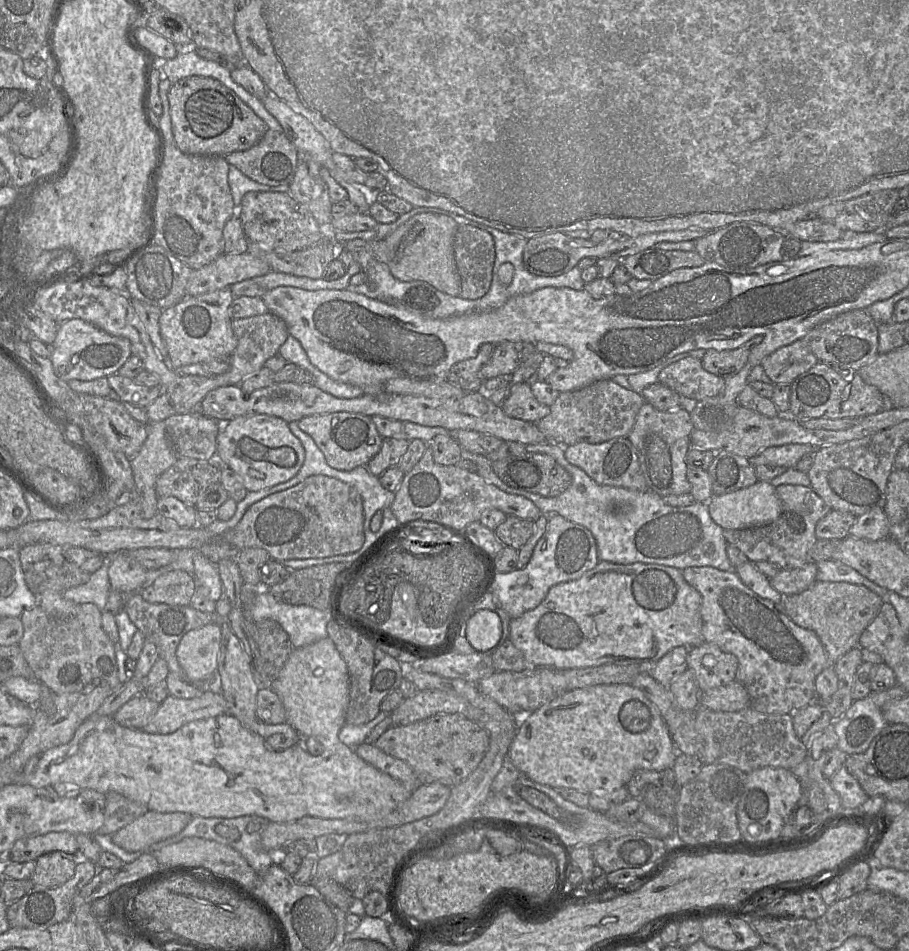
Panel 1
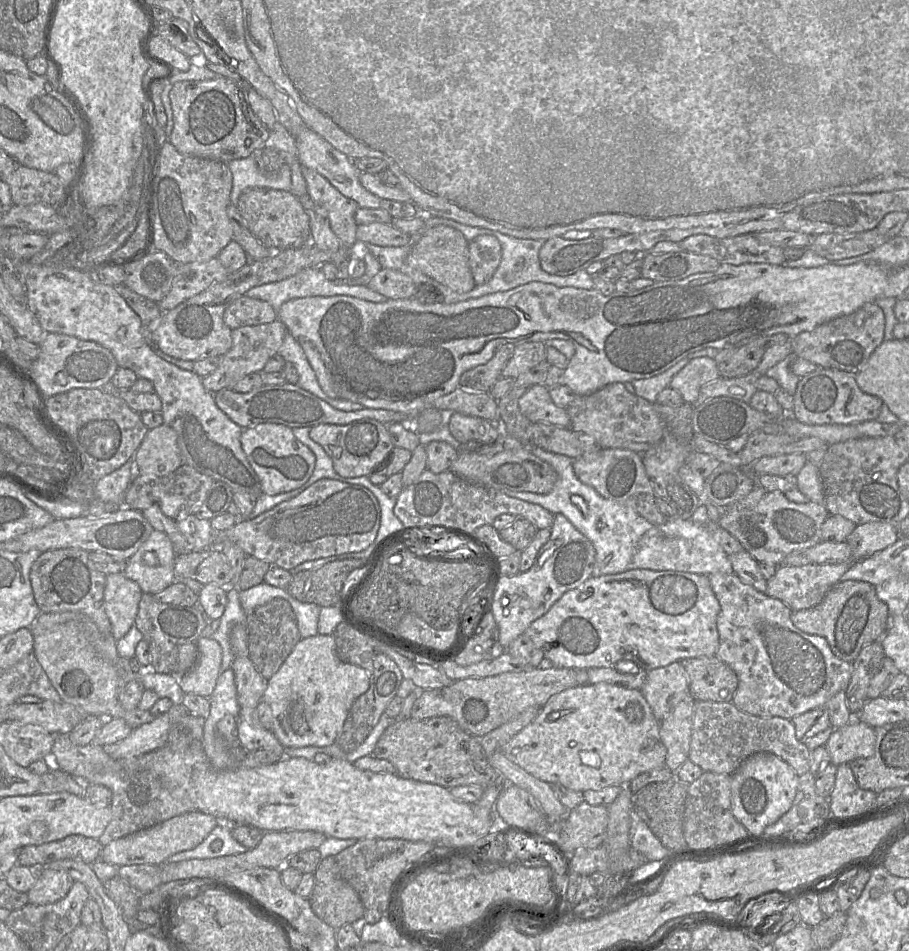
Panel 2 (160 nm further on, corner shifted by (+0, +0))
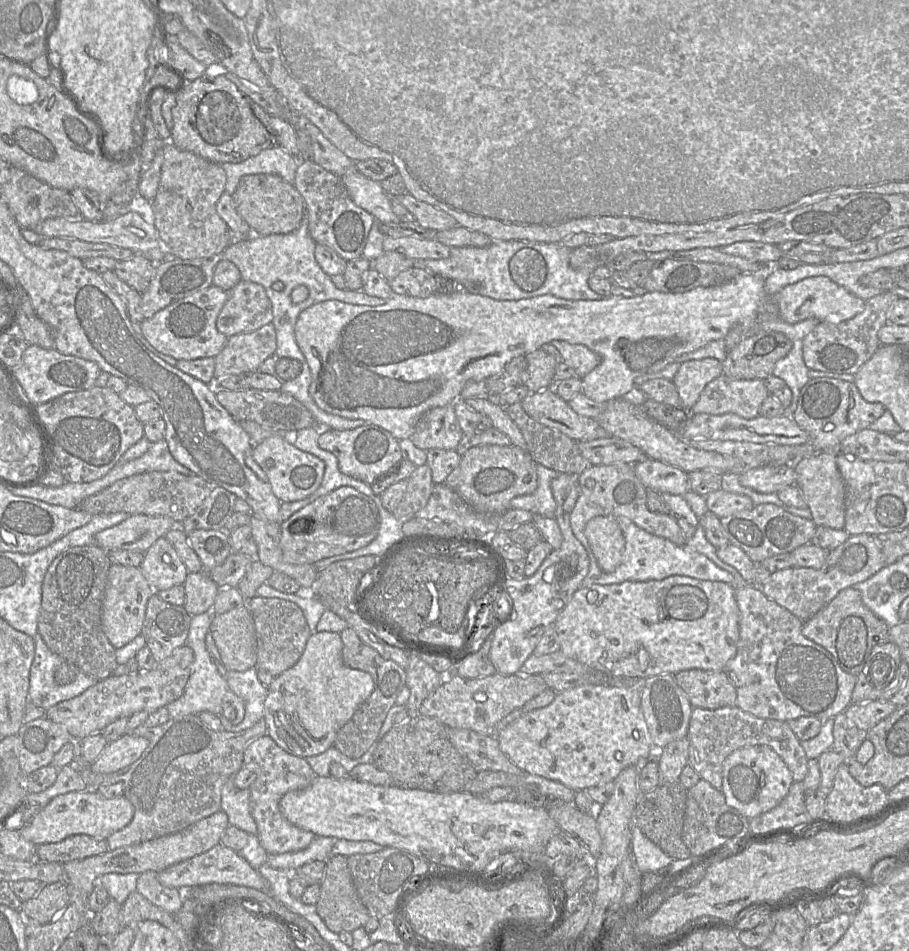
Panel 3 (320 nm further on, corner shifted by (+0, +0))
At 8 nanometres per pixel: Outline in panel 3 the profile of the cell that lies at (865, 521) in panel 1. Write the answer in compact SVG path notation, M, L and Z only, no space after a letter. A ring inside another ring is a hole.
M850 535L843 544L829 552L820 569L792 566L779 570L772 573L760 589L767 598L806 622L824 608L841 590L867 580L883 566L885 566L884 557L876 536Z

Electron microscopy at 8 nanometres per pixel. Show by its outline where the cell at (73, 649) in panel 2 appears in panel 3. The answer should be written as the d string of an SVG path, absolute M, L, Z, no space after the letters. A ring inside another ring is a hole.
M181 715L169 718L162 725L147 728L140 725L129 734L146 738L149 742L141 757L127 768L108 774L97 774L90 767L77 768L88 789L122 783L125 797L134 808L131 822L106 839L109 851L136 845L158 837L177 833L201 819L220 811L221 793L225 782L234 778L243 767L246 747L255 739L267 735L267 725L262 718L252 727L240 732L213 731L197 715Z

